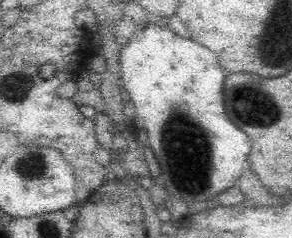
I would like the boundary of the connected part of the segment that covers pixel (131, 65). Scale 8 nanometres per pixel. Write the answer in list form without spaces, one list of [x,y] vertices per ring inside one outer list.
[[[153,19],[144,28],[136,28],[129,44],[121,48],[119,69],[122,87],[129,93],[137,120],[148,135],[152,165],[167,194],[190,204],[206,202],[231,188],[241,176],[243,164],[247,164],[251,140],[233,126],[226,114],[223,88],[227,72],[219,66],[217,54],[177,35],[162,19]]]

